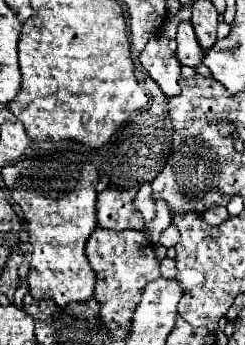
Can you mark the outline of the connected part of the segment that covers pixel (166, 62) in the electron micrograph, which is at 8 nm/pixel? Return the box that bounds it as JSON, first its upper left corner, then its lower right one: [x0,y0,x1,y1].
[139,34,181,96]

